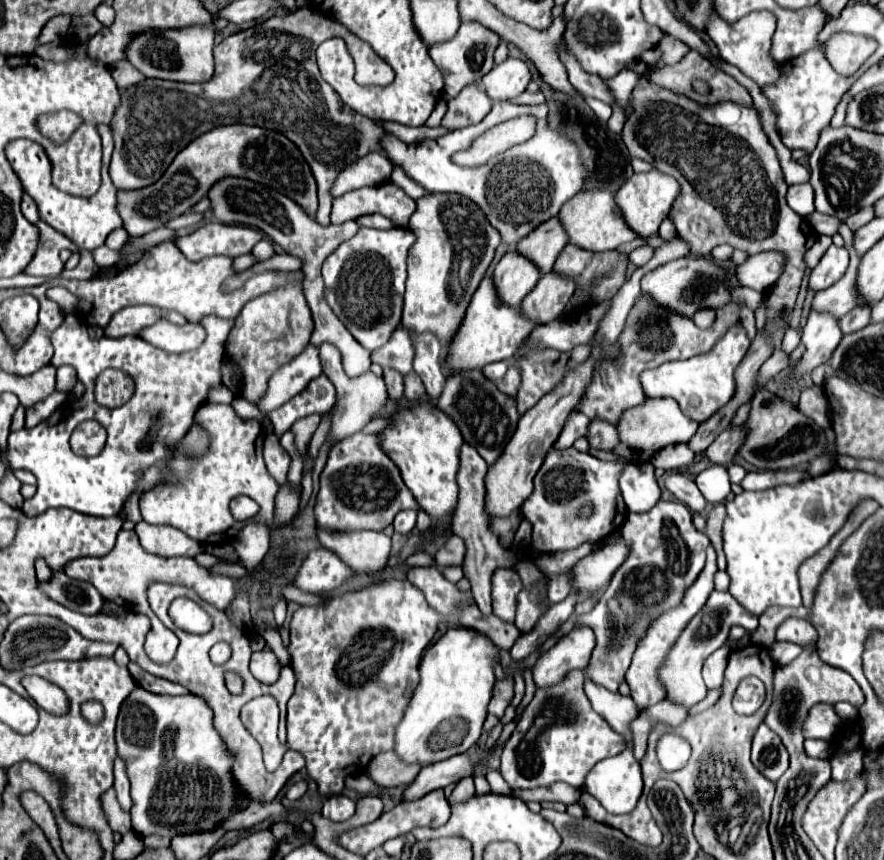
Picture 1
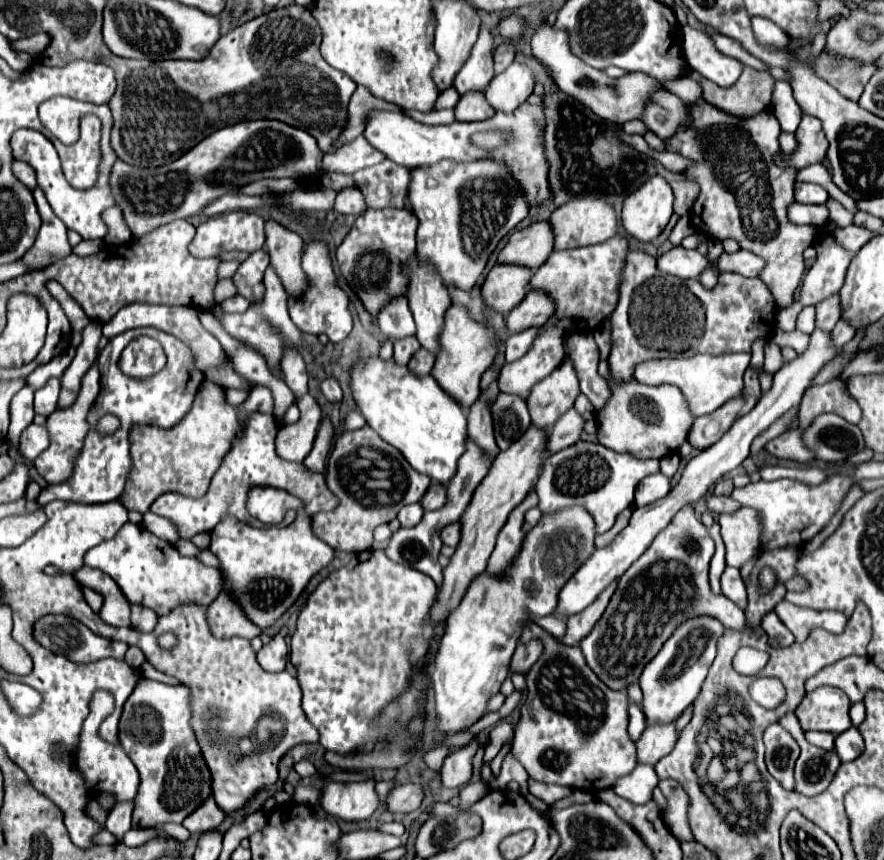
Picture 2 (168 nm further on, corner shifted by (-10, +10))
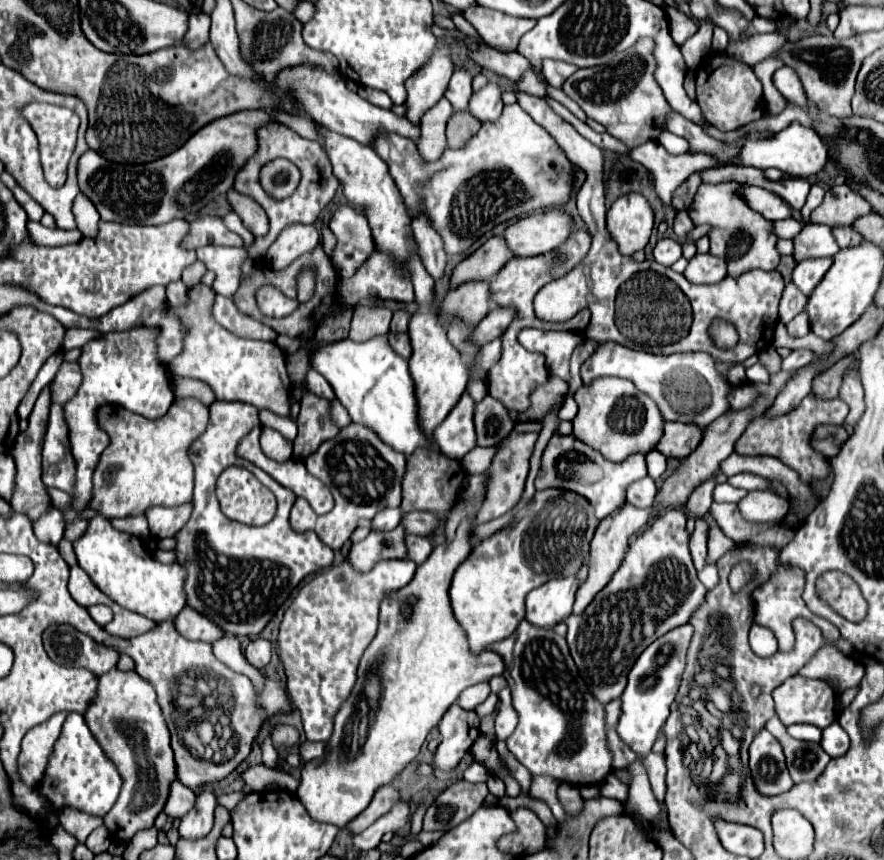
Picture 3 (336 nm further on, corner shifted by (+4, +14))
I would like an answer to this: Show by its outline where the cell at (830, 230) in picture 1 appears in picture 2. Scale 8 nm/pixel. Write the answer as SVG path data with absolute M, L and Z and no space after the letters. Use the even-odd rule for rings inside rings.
M792 203L788 207L788 219L798 225L816 225L822 227L828 221L828 207L826 205L802 205Z

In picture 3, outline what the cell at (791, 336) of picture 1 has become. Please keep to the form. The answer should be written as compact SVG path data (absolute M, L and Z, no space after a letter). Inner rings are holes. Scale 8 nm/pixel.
M788 283L784 287L782 299L780 299L780 321L786 325L788 321L792 321L800 311L804 311L808 297L802 295L800 289L796 289L794 283Z

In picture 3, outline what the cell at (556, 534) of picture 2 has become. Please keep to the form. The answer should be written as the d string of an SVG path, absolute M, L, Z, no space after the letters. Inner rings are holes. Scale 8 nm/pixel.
M544 489L544 491L536 491L532 501L528 501L522 507L522 511L518 511L504 529L496 531L490 539L476 543L470 551L470 557L456 569L450 587L452 609L458 623L466 631L470 649L474 653L480 653L490 643L500 641L510 633L514 633L514 629L524 617L526 595L532 589L556 577L576 575L578 569L588 559L588 547L596 527L598 527L598 519L594 517L594 507L590 505L590 501L584 501L582 495L570 493L566 489Z

